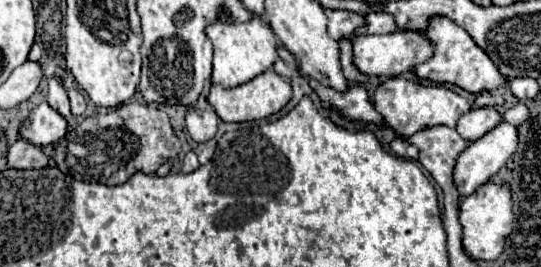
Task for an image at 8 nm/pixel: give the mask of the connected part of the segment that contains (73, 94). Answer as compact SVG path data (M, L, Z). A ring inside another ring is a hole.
M68 89L68 99L70 99L70 105L72 105L72 115L82 115L86 111L86 97L82 91L78 89Z

